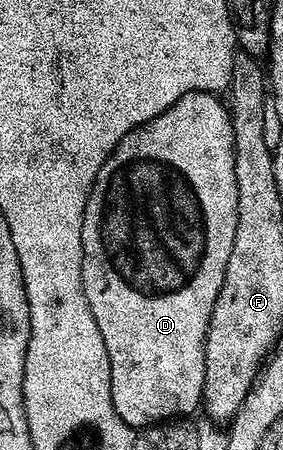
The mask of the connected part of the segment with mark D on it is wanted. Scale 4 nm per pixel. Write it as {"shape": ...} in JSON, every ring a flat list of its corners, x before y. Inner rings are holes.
{"shape":[[188,92,183,98,179,98,179,102,175,102,167,110,163,110,163,114,159,114,155,118,151,118,145,124,141,124,138,128,132,128,126,136,121,139,119,146,115,146,115,150,107,158,107,162,103,162,103,166,99,170,99,174,93,183,91,194,87,198,87,206,83,214,83,266,81,267,81,285,83,286,83,294,87,294,87,302,91,306,91,314,95,314,95,322,99,322,99,334,103,334,103,346,107,346,107,358,111,362,111,402,115,406,115,414,119,414,119,418,123,422,127,422,129,427,134,430,142,430,150,425,160,424,164,421,172,421,174,418,192,417,193,411,202,407,201,391,203,390,203,382,205,381,205,339,207,338,207,330,211,322,211,310,217,301,219,290,223,286,223,278,227,270,227,262,231,258,231,246,235,242,235,226,237,225,237,183,235,182,235,146,233,145,233,127,231,126,231,118,229,117,229,109,223,103,220,95,212,92]]}

